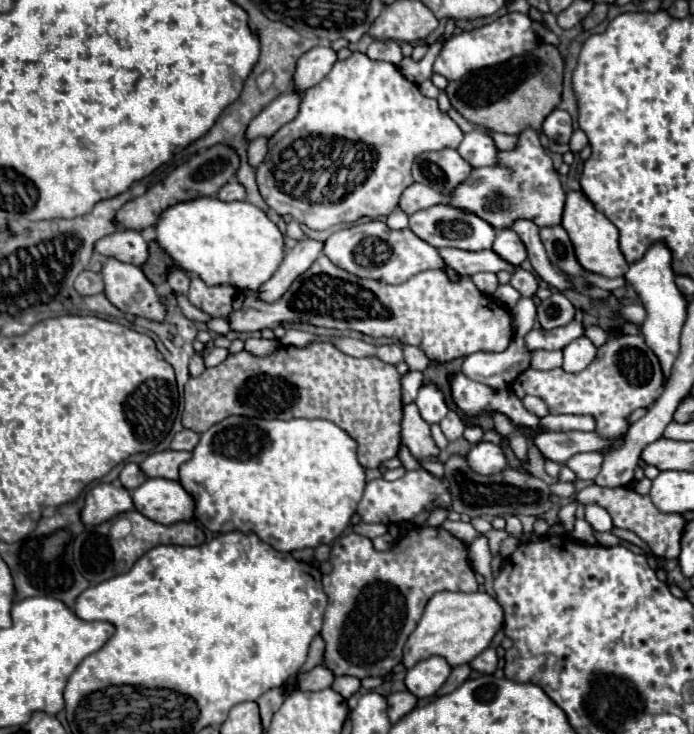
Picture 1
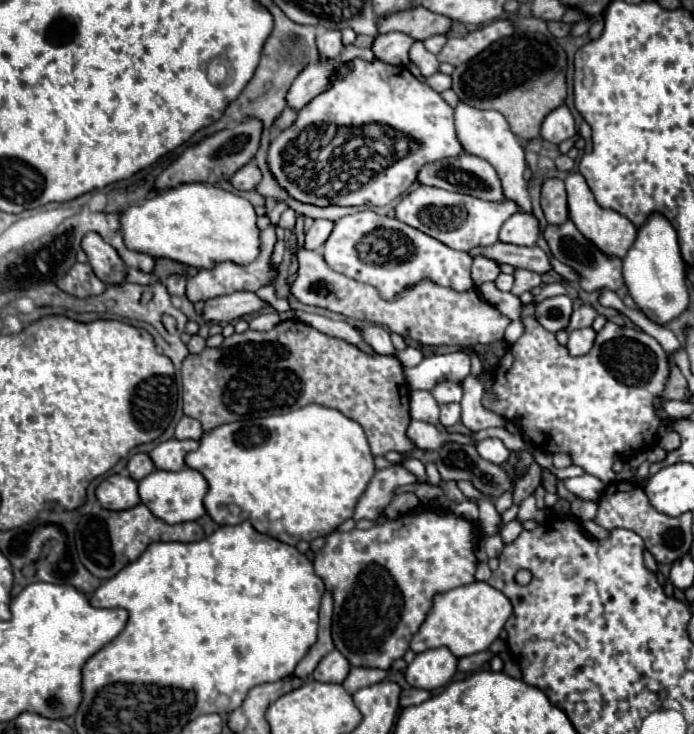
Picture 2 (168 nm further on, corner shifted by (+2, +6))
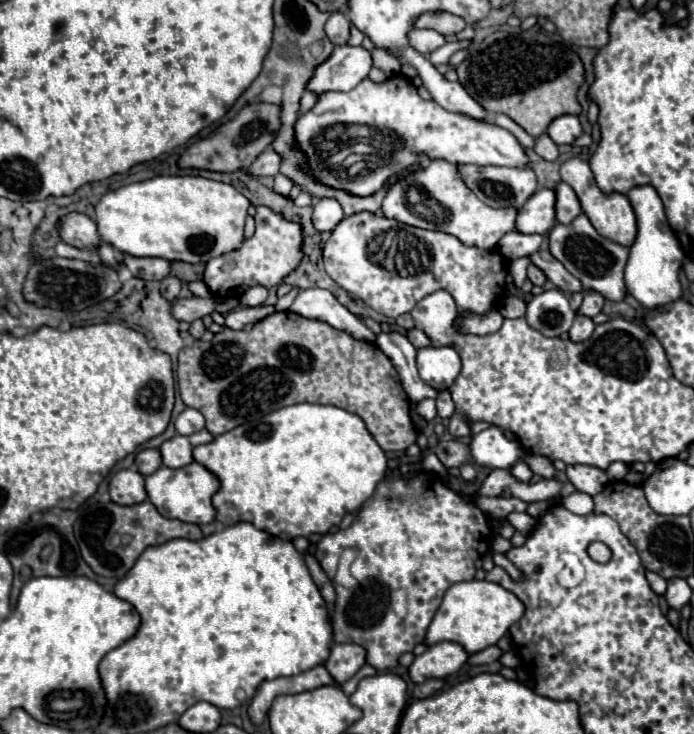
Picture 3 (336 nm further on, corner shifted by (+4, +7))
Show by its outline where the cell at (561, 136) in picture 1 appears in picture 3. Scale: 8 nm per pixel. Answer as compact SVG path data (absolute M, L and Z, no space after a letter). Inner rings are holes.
M564 114L564 116L558 116L556 120L552 120L552 124L548 126L546 134L556 144L572 144L582 134L582 126L578 122L578 116Z

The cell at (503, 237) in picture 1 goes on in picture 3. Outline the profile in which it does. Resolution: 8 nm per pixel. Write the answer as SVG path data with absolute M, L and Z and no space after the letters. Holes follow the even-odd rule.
M538 190L534 192L524 208L518 210L516 232L520 234L546 234L556 224L554 212L554 192Z

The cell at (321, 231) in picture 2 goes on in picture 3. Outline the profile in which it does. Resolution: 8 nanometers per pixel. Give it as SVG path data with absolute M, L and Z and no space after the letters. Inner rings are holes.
M318 200L314 204L312 224L318 232L332 232L342 218L344 218L344 212L336 200Z

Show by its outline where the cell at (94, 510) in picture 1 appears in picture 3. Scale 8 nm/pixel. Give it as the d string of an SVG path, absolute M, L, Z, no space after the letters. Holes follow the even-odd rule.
M120 470L112 476L110 486L108 486L110 498L116 504L130 506L130 504L140 504L146 500L146 490L144 490L144 478L136 470Z

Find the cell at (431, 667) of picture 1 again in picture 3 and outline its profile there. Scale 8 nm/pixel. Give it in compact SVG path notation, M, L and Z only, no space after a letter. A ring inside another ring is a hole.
M438 642L430 646L424 654L416 656L410 664L410 680L416 684L422 684L430 678L446 678L468 660L468 654L464 648L456 642Z

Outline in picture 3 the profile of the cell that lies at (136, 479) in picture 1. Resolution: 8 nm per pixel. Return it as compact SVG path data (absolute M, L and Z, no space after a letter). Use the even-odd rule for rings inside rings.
M140 450L136 454L136 470L142 474L142 476L150 476L152 472L156 472L162 464L162 458L160 458L160 452L158 450Z

